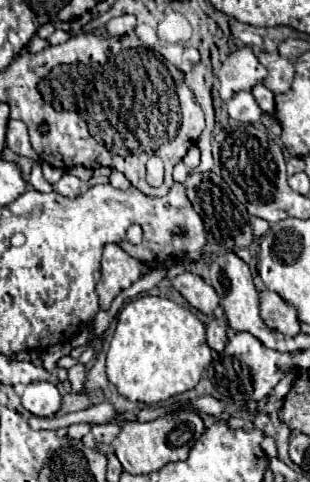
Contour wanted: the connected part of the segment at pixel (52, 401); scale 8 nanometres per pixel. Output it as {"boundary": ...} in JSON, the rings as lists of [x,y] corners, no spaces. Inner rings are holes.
{"boundary":[[[32,382],[22,394],[22,406],[34,416],[54,416],[60,410],[62,396],[52,382]]]}

